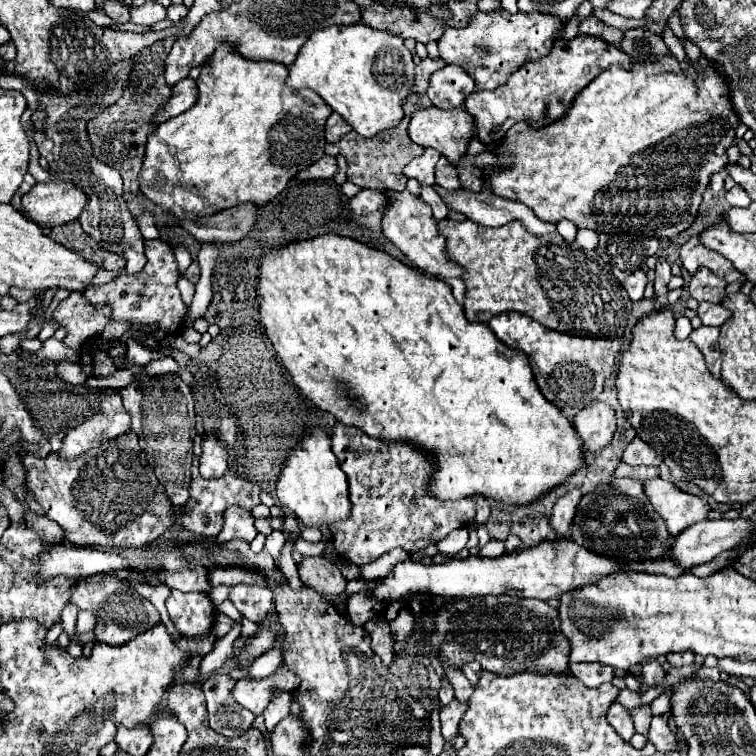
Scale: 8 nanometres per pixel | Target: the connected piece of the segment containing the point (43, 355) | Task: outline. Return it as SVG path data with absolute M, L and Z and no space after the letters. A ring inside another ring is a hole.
M54 337L43 342L43 347L35 352L35 357L40 361L52 360L56 363L61 361L80 362L79 351L68 348L62 341L58 341Z

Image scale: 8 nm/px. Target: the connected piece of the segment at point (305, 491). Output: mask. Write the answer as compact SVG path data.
M314 428L308 438L304 438L290 452L276 484L276 496L280 504L286 502L282 506L290 508L296 518L308 528L322 528L340 520L348 520L352 506L348 498L346 474L340 470L340 464L330 450L330 438L322 430Z

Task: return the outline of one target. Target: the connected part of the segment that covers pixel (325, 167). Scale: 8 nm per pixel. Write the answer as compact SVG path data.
M322 156L316 164L312 164L310 168L306 168L304 172L300 172L298 178L302 178L302 180L308 180L308 178L314 178L314 180L332 178L336 174L336 170L338 170L336 158L334 156Z

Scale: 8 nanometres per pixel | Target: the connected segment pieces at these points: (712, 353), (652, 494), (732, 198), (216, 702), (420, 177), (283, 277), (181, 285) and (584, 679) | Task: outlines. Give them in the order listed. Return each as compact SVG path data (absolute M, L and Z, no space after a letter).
M700 326L690 334L690 340L702 350L706 356L708 370L718 378L720 376L720 346L718 346L718 328Z
M662 478L646 480L644 494L648 496L656 512L662 516L672 536L678 536L686 526L704 520L710 510L706 500L686 494L678 490L672 482L666 482Z
M738 184L732 188L732 190L728 190L726 194L726 200L730 204L731 207L741 207L746 208L746 206L750 206L750 198L748 198L748 194L744 192L744 188L740 188Z
M220 672L212 674L202 684L210 716L208 724L212 730L220 732L226 738L248 732L254 722L254 714L246 708L240 708L240 704L232 700L232 684L236 684L236 678Z
M426 148L422 156L414 158L404 166L404 174L408 178L416 178L422 186L432 186L434 184L434 166L438 162L440 154L432 148Z
M324 234L310 240L280 246L276 250L270 250L268 256L262 256L256 292L260 296L260 322L264 326L264 332L270 338L276 354L280 356L282 364L290 372L300 392L306 394L320 410L330 412L338 422L346 426L356 426L372 438L408 440L422 448L428 448L428 452L434 456L438 464L430 488L430 492L434 492L436 496L464 498L484 494L508 504L530 504L556 484L562 484L570 474L574 474L582 466L582 442L576 436L572 422L542 396L534 382L524 352L504 346L486 324L468 322L464 316L464 308L456 302L456 298L452 296L452 288L444 280L410 268L400 260L392 258L390 254L370 248L358 240L344 238L338 234Z
M180 278L178 280L178 290L182 292L182 300L188 306L192 302L192 296L194 296L194 284L190 280L186 280L186 278Z
M598 662L570 663L570 672L588 688L598 688L600 684L610 682L614 676L614 670L610 666Z

